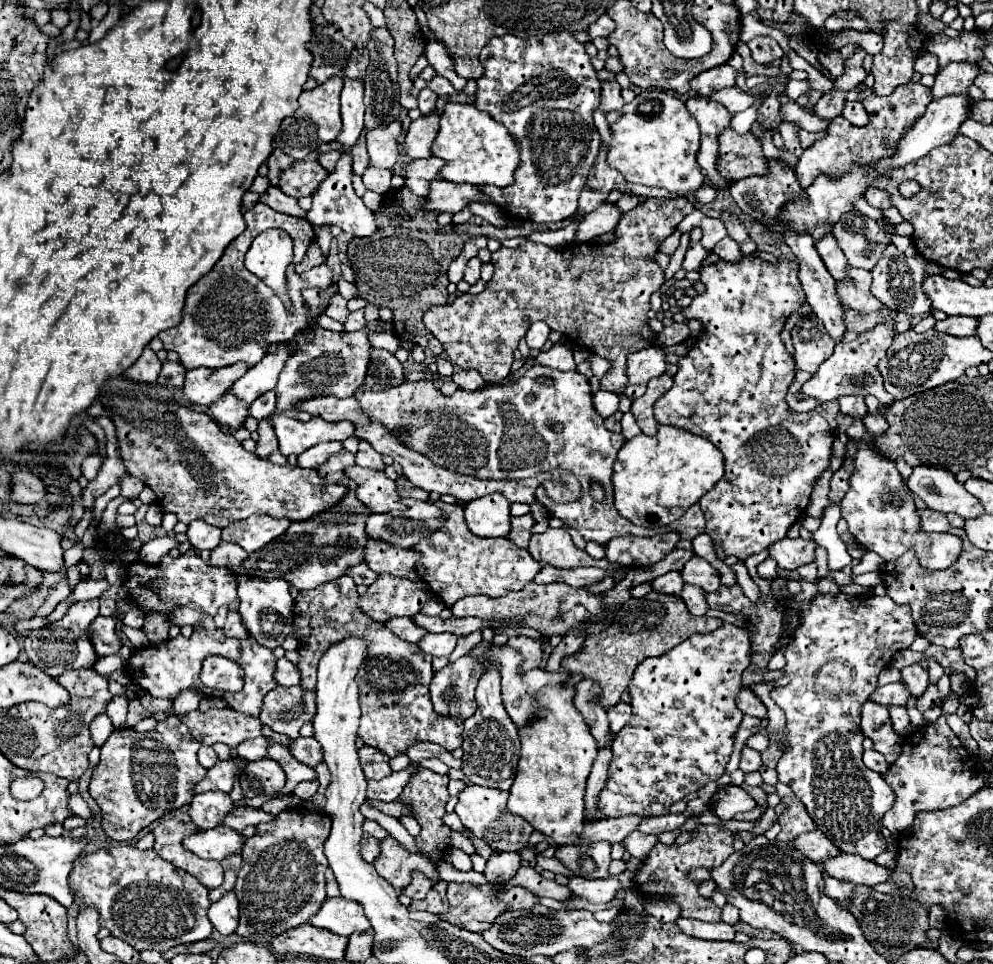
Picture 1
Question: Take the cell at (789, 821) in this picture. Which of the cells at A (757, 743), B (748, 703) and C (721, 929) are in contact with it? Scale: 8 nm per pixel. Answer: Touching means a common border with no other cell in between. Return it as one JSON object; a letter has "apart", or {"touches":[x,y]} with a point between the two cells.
{"A":"apart","B":"apart","C":"apart"}

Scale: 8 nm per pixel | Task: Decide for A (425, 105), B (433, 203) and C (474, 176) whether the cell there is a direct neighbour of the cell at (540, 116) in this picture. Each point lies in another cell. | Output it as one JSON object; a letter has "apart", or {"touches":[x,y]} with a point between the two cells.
{"A":"apart","B":{"touches":[486,194]},"C":{"touches":[513,138]}}

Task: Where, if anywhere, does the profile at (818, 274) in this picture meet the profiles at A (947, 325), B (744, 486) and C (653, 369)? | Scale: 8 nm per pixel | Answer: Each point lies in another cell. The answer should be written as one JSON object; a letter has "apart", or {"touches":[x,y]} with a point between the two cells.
{"A":"apart","B":{"touches":[801,283]},"C":"apart"}

